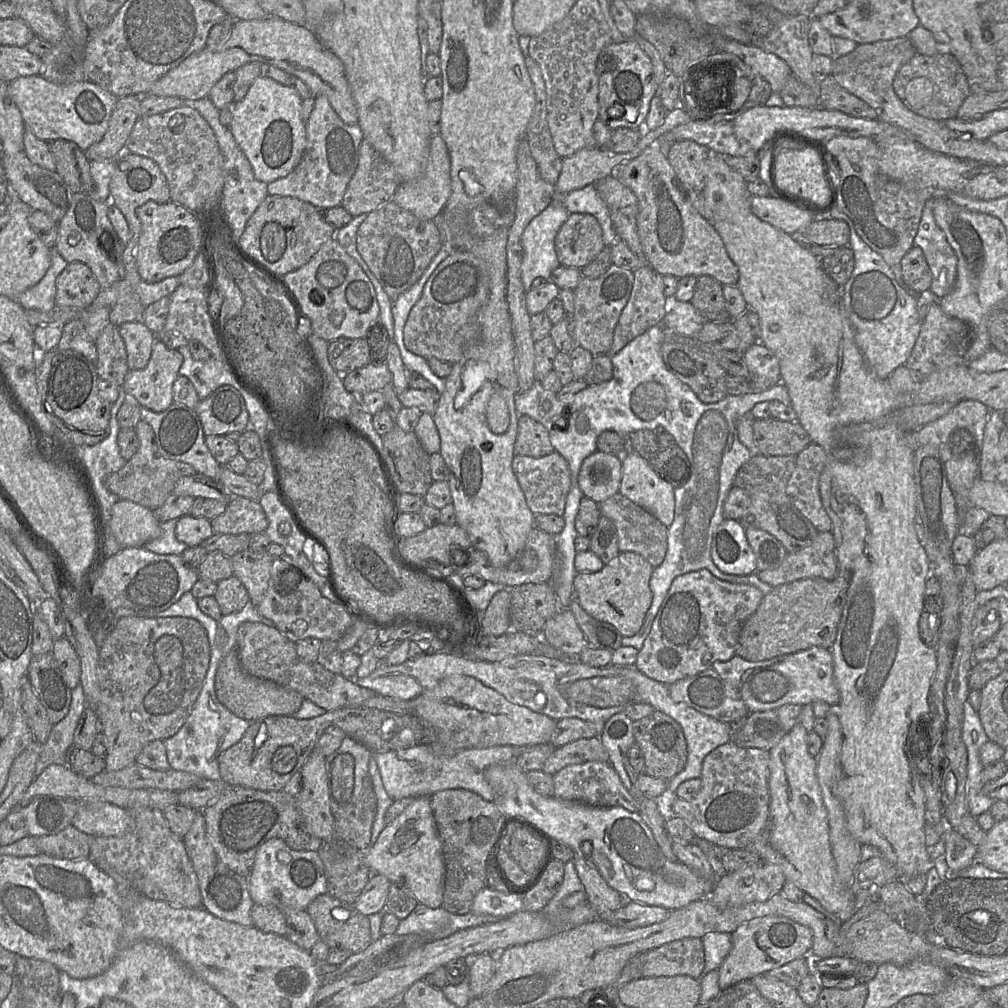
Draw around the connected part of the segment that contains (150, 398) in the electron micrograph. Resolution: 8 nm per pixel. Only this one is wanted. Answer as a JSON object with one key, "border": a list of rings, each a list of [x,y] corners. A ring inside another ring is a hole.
{"border":[[[157,336],[148,364],[139,370],[130,370],[121,386],[128,398],[155,413],[165,411],[173,402],[172,387],[180,376],[183,356],[169,349]]]}

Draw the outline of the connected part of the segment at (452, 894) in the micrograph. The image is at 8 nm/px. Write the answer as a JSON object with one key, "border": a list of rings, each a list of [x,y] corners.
{"border":[[[465,789],[438,791],[430,796],[430,801],[445,866],[441,907],[464,915],[471,911],[475,895],[486,886],[487,855],[508,820],[493,802]]]}

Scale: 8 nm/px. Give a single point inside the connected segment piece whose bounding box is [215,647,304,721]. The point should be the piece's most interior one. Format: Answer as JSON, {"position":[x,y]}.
{"position":[248,697]}

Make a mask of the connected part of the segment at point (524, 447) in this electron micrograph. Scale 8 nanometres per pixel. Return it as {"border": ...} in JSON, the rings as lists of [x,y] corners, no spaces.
{"border":[[[519,415],[514,450],[517,455],[539,458],[555,449],[543,424],[528,415]]]}

